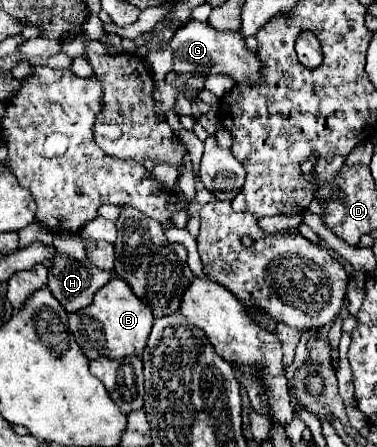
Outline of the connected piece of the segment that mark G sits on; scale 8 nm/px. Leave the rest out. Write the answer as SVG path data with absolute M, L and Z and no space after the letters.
M189 20L183 28L175 32L167 50L149 52L147 66L155 82L165 80L165 74L175 70L177 74L225 74L235 84L239 82L247 82L253 86L263 84L263 62L259 60L257 52L251 52L247 48L241 30L219 32L207 22L195 22L195 20Z

